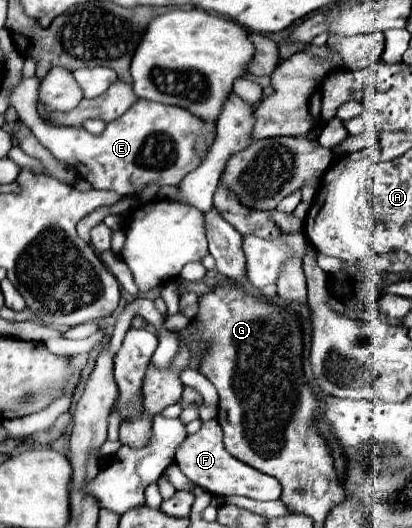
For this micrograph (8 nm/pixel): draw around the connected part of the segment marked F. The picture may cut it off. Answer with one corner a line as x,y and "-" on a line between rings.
216,419
204,421
202,427
194,435
186,437
186,441
180,445
180,451
176,451
176,465
192,483
208,489
216,497
244,495
244,497
258,499
258,501
270,501
270,499
280,497
278,479
272,479
272,477
256,471
254,467
238,461
224,449
222,427
218,425

